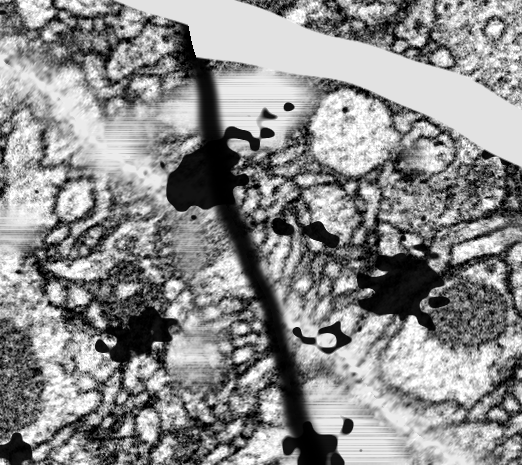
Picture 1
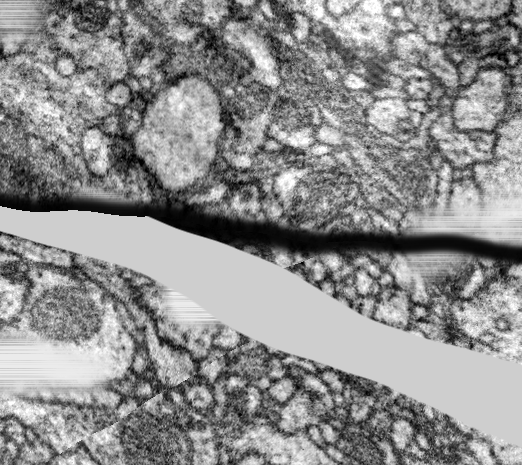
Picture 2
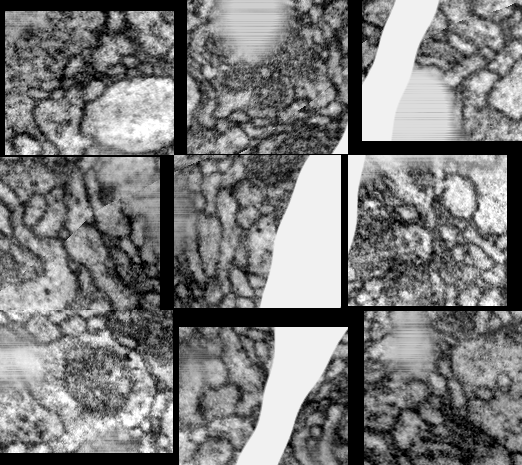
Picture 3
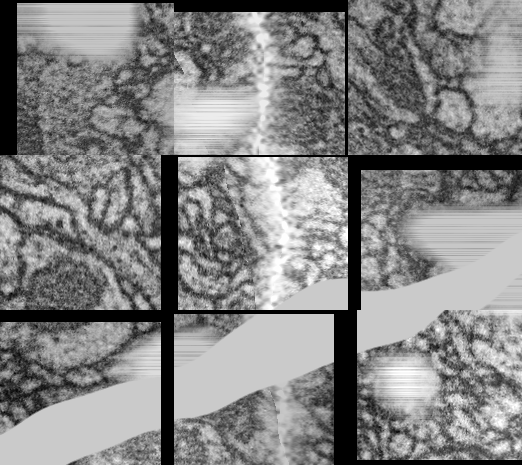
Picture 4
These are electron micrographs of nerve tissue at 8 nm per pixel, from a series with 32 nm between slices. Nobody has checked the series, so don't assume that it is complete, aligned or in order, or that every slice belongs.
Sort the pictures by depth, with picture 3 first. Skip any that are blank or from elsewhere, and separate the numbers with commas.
3, 4, 1, 2

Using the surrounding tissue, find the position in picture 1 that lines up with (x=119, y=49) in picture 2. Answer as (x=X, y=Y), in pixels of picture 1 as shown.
(x=440, y=18)

